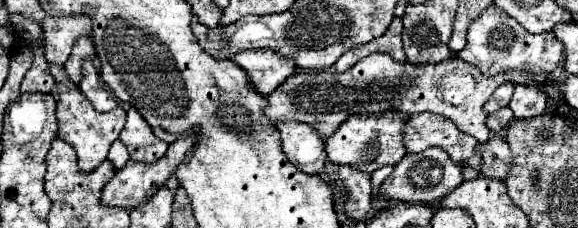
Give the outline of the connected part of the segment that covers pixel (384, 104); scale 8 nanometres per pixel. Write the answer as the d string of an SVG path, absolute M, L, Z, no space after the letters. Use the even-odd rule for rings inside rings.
M378 52L362 58L346 72L300 72L290 76L276 88L274 94L268 96L264 114L272 122L292 120L310 124L326 140L352 114L382 116L384 112L394 110L404 116L412 116L420 112L434 112L450 118L462 132L474 136L478 142L486 142L490 138L490 130L486 128L486 114L482 106L504 82L532 86L538 78L532 76L532 72L502 72L500 76L488 78L482 76L474 64L460 58L418 66L408 60L396 62L392 56Z

